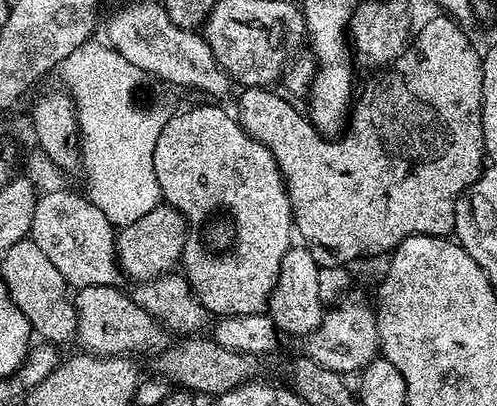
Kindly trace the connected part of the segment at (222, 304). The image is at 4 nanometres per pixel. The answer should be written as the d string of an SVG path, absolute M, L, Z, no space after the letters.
M205 103L207 104L201 104L198 108L189 108L186 112L174 111L169 117L167 126L163 126L163 130L159 134L159 140L155 142L155 178L159 178L159 190L164 203L173 207L185 220L186 242L183 246L179 264L180 267L185 267L183 275L188 280L193 293L196 294L197 300L205 307L206 312L214 317L220 318L222 316L265 312L269 296L277 286L277 275L279 274L279 266L283 260L283 254L291 247L292 240L289 239L294 239L295 236L293 211L291 210L289 195L271 150L260 144L255 138L248 136L230 113L228 116L223 109L216 108L218 106L216 103Z

